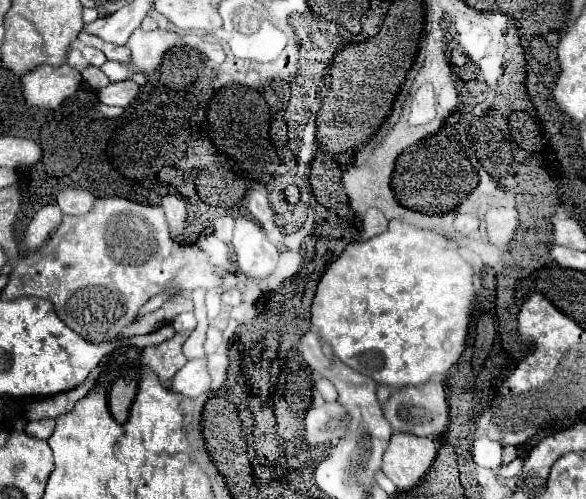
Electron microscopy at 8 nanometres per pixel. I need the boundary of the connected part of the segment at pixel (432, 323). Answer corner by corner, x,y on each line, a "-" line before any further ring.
393,219
387,227
387,231
383,231
381,235
363,241
363,243
351,243
347,245
347,249
341,253
341,257
337,257
325,271
325,275
321,277
319,285
317,285
317,293
313,297
313,305
311,305
311,325
317,329
319,337
325,339
325,343
335,347
337,345
337,358
342,362
369,375
371,379
375,379
377,383
389,385
389,387
407,387
407,385
421,385
425,381
429,381
433,375
443,375
447,373
457,359
461,357
465,343
467,343
467,333
469,333
469,325
473,321
473,311
477,305
477,297
475,297
475,289
473,289
473,267
459,255
459,251
449,247
449,239
439,233
439,231
431,231
431,229
419,229
415,225
403,223

